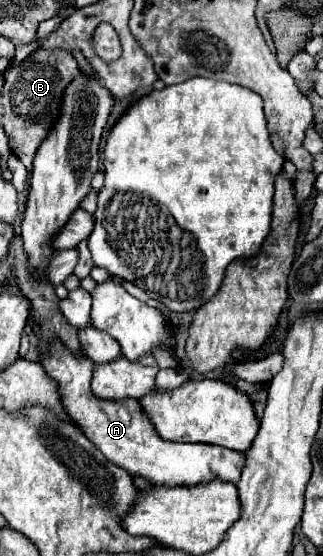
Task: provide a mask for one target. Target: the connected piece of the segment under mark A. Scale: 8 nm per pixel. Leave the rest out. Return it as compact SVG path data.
M54 343L50 355L42 359L46 373L58 381L62 401L68 415L80 425L84 435L106 455L108 461L126 469L132 477L144 477L154 485L180 487L180 485L200 485L212 479L226 483L238 483L244 467L244 453L232 449L208 445L208 443L172 443L164 441L154 425L142 411L138 399L104 401L94 397L90 391L94 363L84 359L74 359L66 347Z

